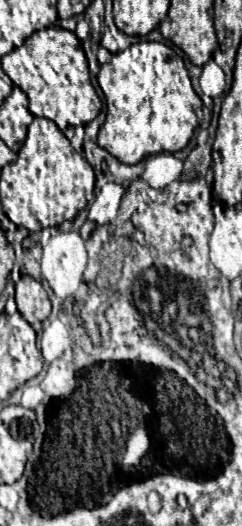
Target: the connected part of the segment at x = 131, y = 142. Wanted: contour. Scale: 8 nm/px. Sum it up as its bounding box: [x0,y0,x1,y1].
[98,40,202,164]

